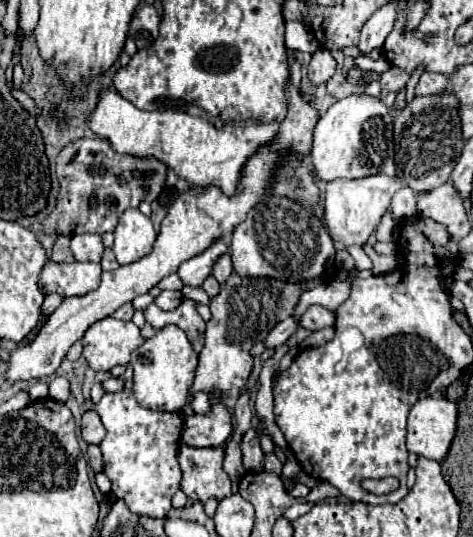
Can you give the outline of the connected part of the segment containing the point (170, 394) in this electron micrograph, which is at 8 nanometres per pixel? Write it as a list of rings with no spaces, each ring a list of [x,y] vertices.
[[[165,326],[157,330],[157,334],[149,340],[145,340],[143,346],[139,346],[131,354],[131,366],[133,366],[133,394],[143,404],[143,408],[151,410],[181,410],[189,398],[189,388],[195,378],[197,370],[197,352],[193,350],[187,334],[179,326]]]

